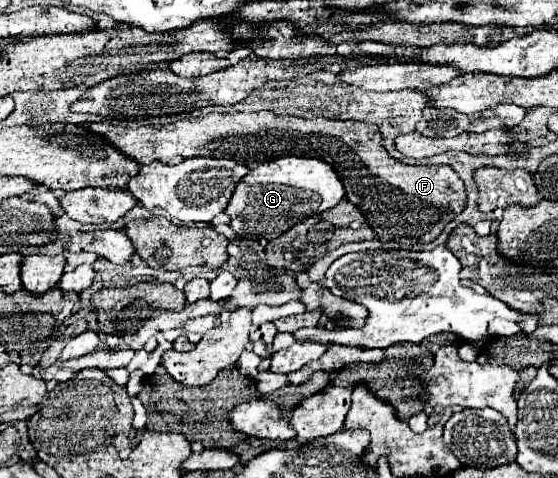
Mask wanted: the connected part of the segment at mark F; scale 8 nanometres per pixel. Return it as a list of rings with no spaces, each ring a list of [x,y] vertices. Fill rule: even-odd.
[[[264,110],[248,114],[208,114],[202,118],[140,128],[114,126],[110,122],[86,124],[86,128],[106,136],[110,144],[140,164],[162,160],[172,166],[194,156],[230,158],[248,168],[288,154],[326,160],[338,172],[346,198],[364,212],[376,238],[382,242],[394,240],[404,250],[420,250],[420,246],[432,242],[466,206],[464,184],[450,166],[402,164],[382,146],[378,126],[360,120],[330,120],[322,116],[308,120],[298,116],[278,116]]]

